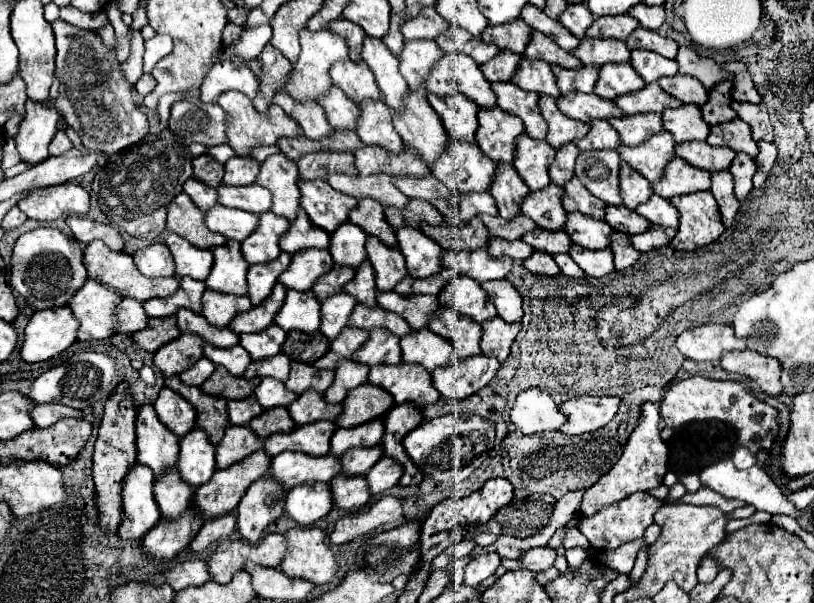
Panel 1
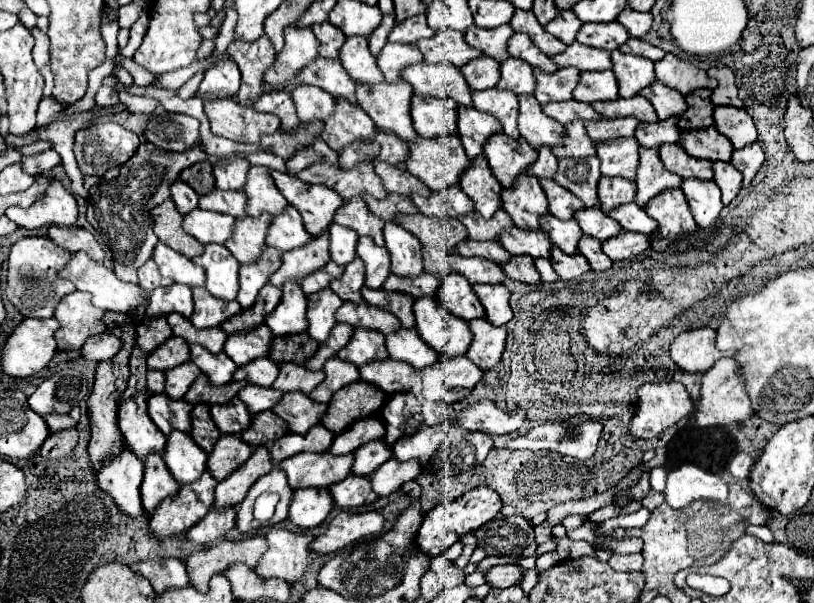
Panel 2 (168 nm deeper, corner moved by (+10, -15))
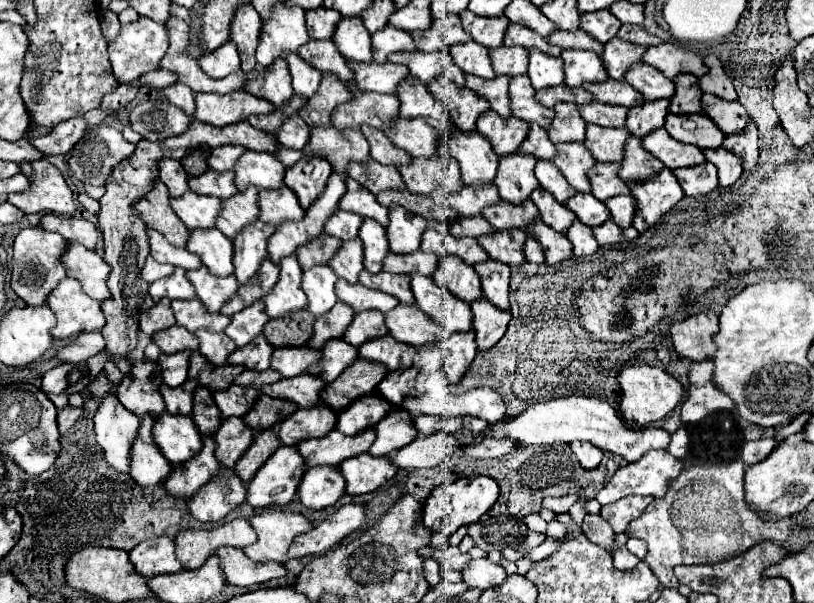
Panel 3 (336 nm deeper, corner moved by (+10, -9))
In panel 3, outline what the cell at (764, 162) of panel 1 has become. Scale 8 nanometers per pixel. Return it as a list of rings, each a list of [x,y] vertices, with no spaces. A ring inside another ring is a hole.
[[[750,123],[746,127],[746,133],[738,133],[738,135],[726,135],[724,147],[738,155],[742,159],[742,167],[744,171],[754,169],[756,161],[758,161],[758,131],[756,125]]]

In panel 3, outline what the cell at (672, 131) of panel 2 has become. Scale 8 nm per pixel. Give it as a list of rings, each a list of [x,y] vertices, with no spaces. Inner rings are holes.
[[[658,99],[658,101],[648,101],[640,107],[632,107],[628,111],[626,127],[632,135],[636,137],[646,137],[654,129],[664,127],[666,115],[668,115],[670,101],[668,99]]]

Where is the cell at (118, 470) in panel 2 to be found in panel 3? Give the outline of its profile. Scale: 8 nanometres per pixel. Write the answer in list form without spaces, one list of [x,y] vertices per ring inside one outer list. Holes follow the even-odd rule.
[[[106,395],[94,415],[96,443],[102,447],[104,461],[120,473],[130,473],[130,451],[138,437],[138,427],[140,419],[122,409],[114,395]]]

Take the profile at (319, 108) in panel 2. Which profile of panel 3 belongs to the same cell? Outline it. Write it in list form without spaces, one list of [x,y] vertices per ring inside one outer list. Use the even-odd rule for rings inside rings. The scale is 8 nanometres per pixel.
[[[292,53],[290,57],[286,57],[288,61],[288,69],[292,75],[292,87],[296,95],[302,97],[312,97],[318,91],[318,85],[322,81],[322,73],[318,73],[318,69],[310,69],[310,65],[304,65],[304,61]]]

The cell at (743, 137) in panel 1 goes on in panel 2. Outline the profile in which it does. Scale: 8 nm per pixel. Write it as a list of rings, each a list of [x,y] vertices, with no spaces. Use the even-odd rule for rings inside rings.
[[[716,127],[680,131],[680,147],[686,149],[692,157],[708,161],[728,161],[732,157],[732,143],[718,133]]]

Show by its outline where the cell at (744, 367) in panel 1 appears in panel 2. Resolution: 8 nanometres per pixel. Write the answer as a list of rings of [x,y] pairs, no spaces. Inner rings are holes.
[[[718,359],[704,375],[700,385],[700,397],[694,411],[694,425],[714,427],[714,425],[732,425],[752,417],[752,405],[744,391],[744,381],[740,377],[740,367],[734,359]]]

